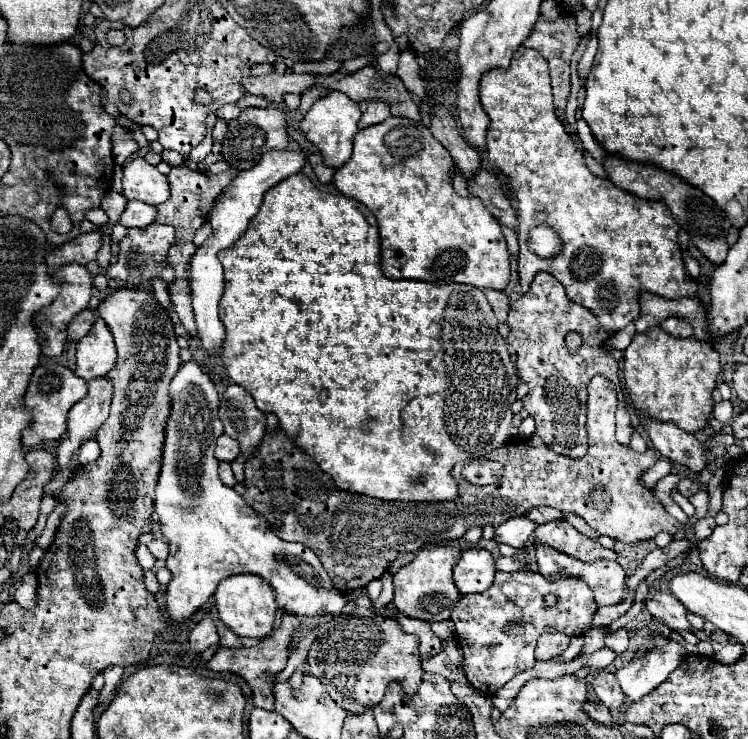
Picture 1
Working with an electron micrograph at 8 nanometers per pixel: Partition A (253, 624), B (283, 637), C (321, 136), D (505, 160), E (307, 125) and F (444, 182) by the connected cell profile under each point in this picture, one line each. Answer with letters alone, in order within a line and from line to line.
A
B
C E
D
F

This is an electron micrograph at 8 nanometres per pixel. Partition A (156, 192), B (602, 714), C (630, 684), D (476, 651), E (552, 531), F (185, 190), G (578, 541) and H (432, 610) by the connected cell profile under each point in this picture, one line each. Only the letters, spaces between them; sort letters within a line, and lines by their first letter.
A
B
C
D
E G
F
H

